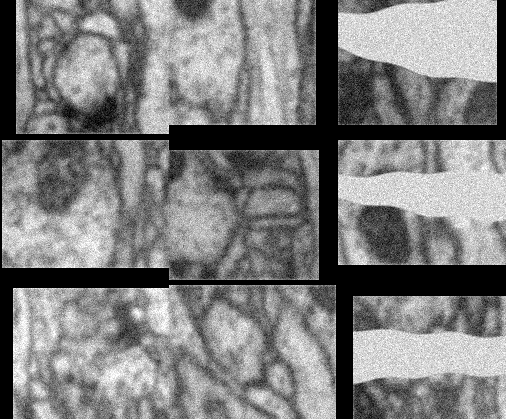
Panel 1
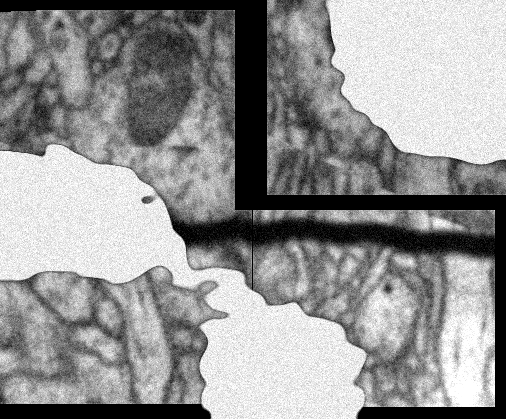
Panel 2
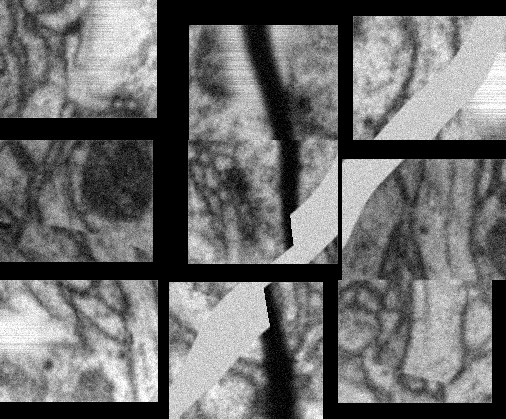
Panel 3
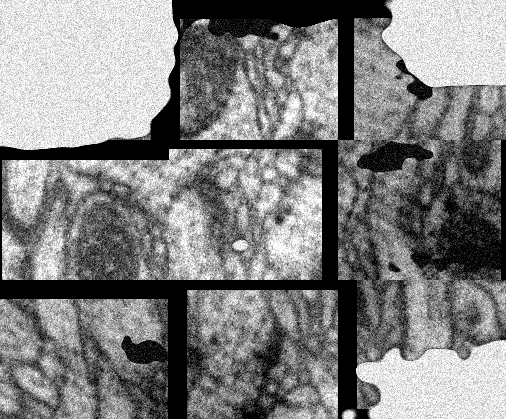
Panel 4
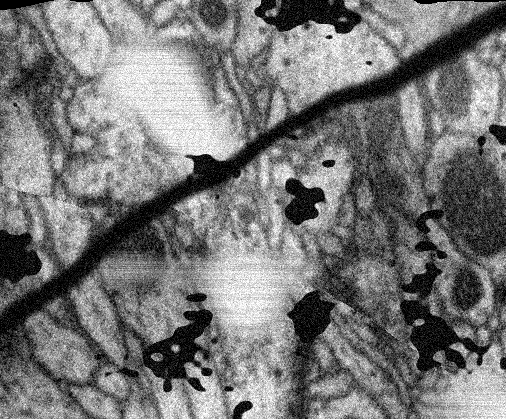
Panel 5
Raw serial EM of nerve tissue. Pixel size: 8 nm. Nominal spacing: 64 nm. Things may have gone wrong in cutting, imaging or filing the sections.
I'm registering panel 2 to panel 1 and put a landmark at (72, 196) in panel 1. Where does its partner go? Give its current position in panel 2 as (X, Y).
(168, 117)

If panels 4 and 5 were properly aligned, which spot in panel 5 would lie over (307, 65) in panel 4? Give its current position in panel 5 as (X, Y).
(287, 65)

